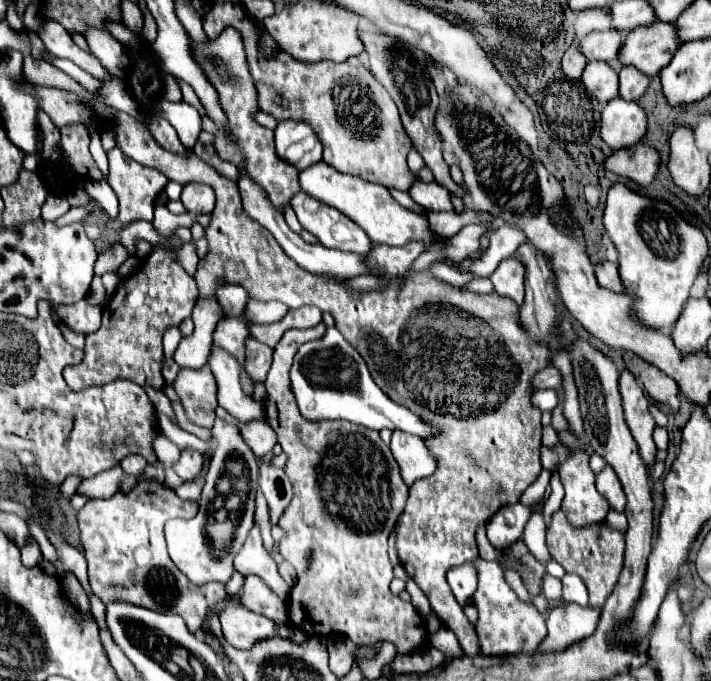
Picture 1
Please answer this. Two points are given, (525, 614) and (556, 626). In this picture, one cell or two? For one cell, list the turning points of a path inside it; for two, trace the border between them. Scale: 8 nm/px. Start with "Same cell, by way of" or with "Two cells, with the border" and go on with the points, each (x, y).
Two cells, with the border (537, 651), (539, 645), (541, 644), (541, 641), (545, 639), (547, 634), (545, 615)

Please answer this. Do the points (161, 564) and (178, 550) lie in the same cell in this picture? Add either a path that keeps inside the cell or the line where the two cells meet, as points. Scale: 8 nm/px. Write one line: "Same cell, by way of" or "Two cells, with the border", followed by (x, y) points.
Two cells, with the border (196, 515), (189, 520), (176, 518), (167, 521), (165, 523), (165, 539), (167, 553), (171, 561), (187, 576), (191, 583), (199, 585)

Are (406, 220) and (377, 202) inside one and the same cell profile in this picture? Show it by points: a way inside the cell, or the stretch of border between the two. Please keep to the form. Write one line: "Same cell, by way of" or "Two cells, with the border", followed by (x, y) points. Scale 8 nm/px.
Same cell, by way of (392, 211)

